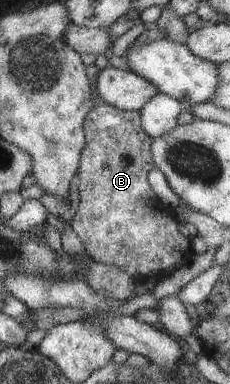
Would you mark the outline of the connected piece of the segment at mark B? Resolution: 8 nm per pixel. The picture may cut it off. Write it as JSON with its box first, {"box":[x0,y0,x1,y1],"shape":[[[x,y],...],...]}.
{"box":[69,102,194,280],"shape":[[[99,102],[94,108],[87,114],[84,123],[85,132],[85,145],[83,146],[83,151],[81,152],[81,157],[79,158],[79,169],[78,176],[81,179],[79,182],[79,196],[80,204],[79,210],[69,221],[72,230],[77,234],[79,240],[83,242],[86,252],[93,258],[96,263],[107,263],[113,266],[117,266],[120,270],[123,270],[126,274],[129,274],[131,278],[139,280],[140,278],[156,277],[159,280],[161,277],[167,277],[172,274],[175,270],[182,269],[186,267],[186,264],[191,261],[194,256],[191,252],[192,244],[190,238],[185,238],[181,232],[178,230],[178,222],[174,217],[173,209],[169,205],[165,205],[165,202],[161,201],[161,198],[157,197],[157,194],[153,193],[151,189],[151,182],[149,181],[149,175],[151,171],[155,168],[153,163],[153,152],[151,151],[151,146],[153,146],[154,139],[149,137],[145,130],[142,128],[141,112],[140,111],[123,111],[109,104]]]}

